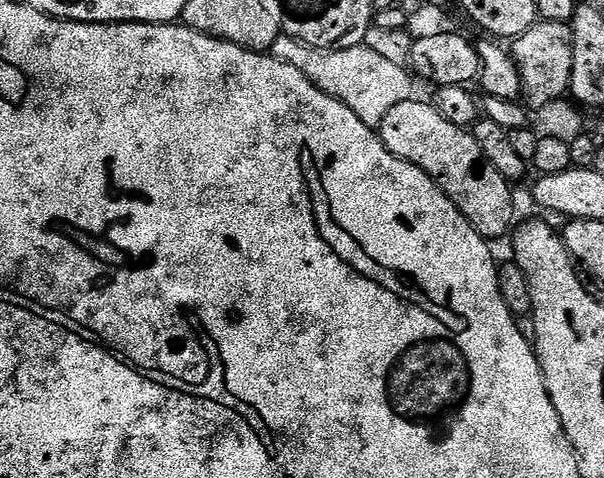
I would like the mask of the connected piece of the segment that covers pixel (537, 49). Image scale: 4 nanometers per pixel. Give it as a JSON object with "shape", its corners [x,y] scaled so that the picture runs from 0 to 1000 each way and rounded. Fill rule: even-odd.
{"shape":[[[919,44],[884,48],[879,61],[873,61],[873,69],[848,84],[846,113],[863,149],[866,207],[877,226],[887,228],[909,213],[934,209],[944,197],[952,103],[949,59],[942,48]]]}

